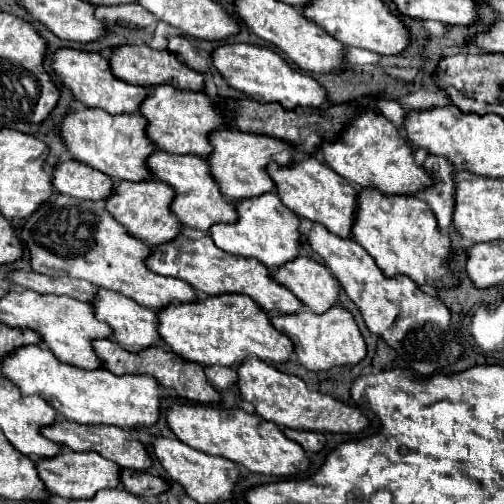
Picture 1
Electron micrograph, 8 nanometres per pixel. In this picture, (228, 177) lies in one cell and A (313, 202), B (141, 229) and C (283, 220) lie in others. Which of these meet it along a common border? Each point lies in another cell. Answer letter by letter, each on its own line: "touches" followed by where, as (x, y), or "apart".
A: touches (277, 166)
B: apart
C: touches (254, 197)

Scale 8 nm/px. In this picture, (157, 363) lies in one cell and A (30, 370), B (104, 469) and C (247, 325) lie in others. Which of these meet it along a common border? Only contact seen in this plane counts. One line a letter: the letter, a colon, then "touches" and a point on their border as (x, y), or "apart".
A: touches (133, 374)
B: apart
C: touches (184, 358)

